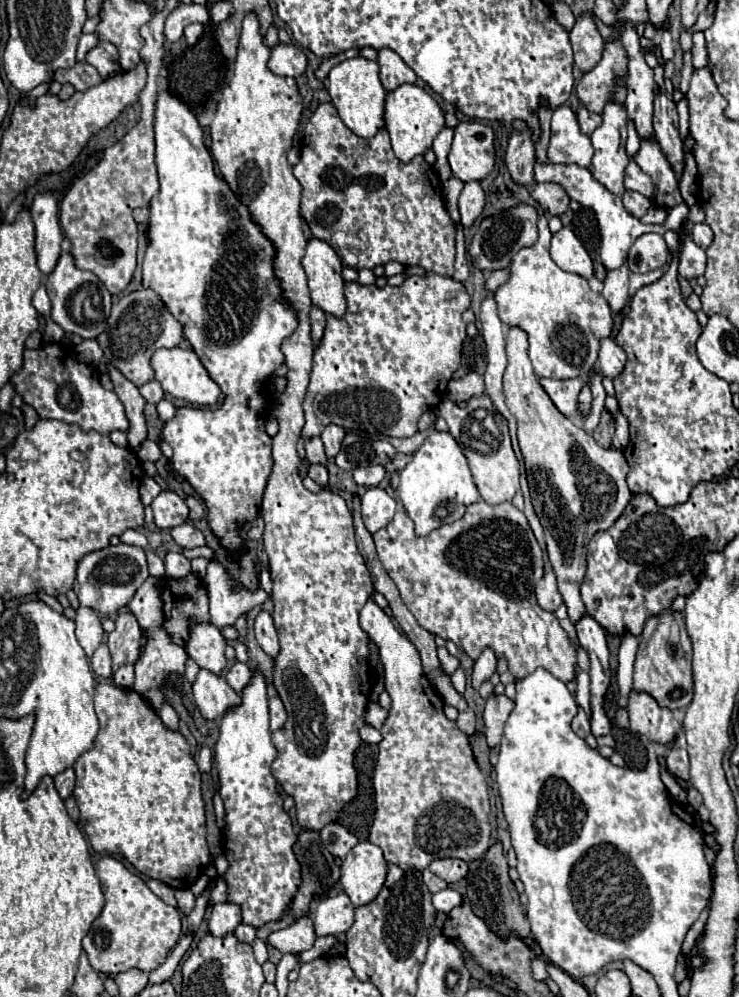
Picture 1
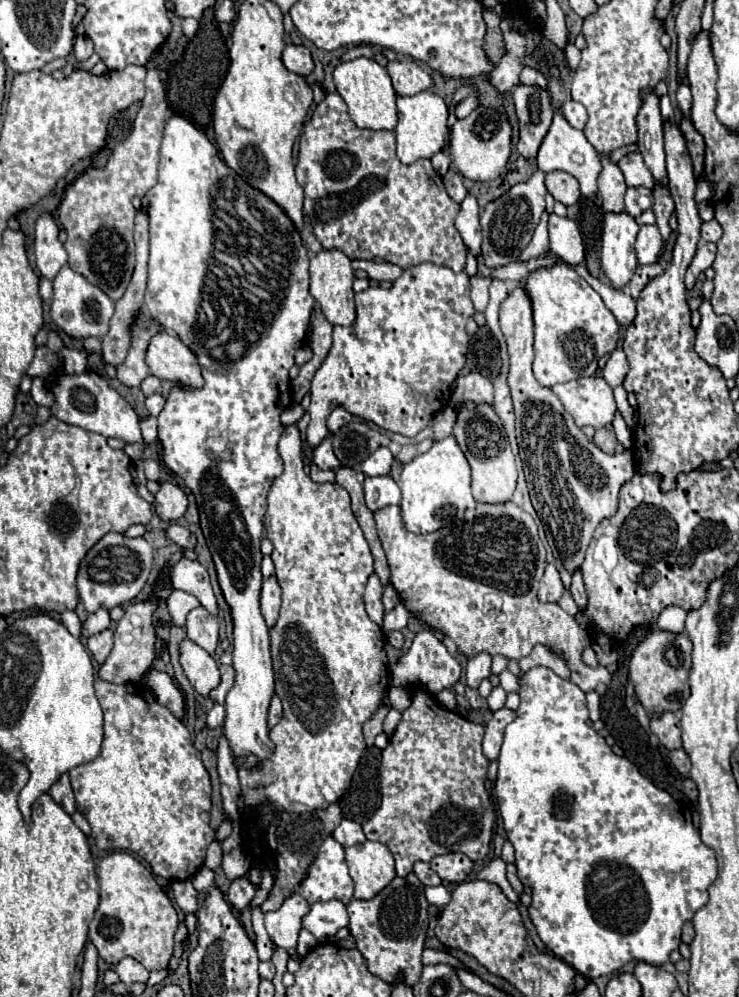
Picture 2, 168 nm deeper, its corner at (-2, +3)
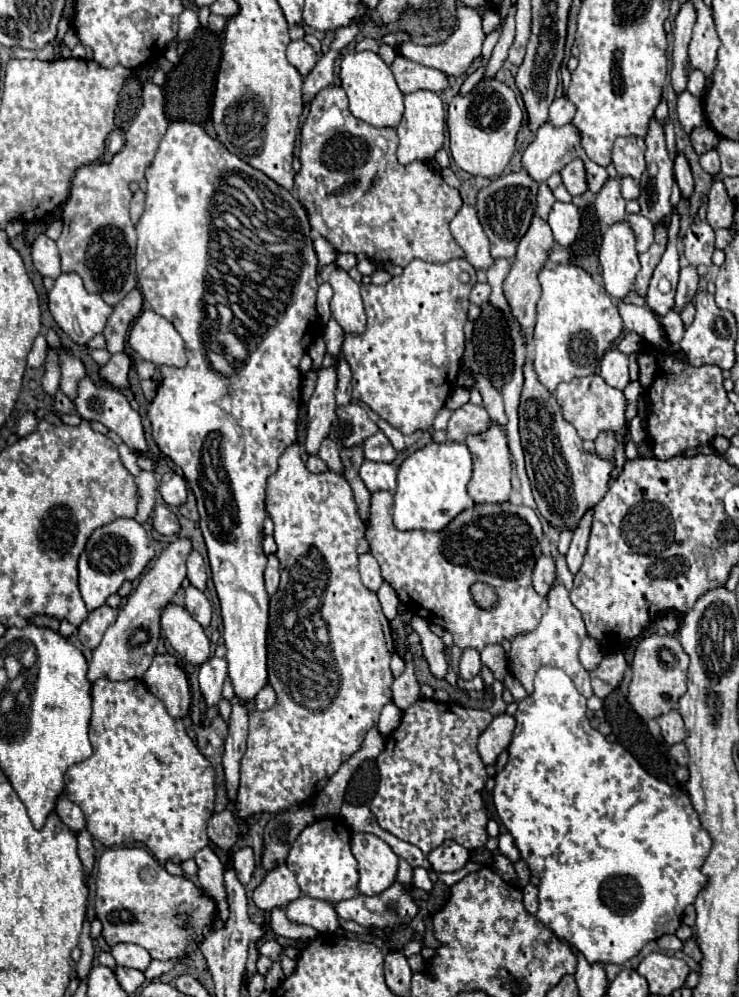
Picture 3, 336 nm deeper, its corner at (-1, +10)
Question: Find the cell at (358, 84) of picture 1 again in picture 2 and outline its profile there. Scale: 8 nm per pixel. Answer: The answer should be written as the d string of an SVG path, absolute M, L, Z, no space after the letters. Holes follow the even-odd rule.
M355 58L349 62L341 62L333 72L333 80L339 96L349 106L351 120L359 128L393 130L397 126L397 108L395 108L397 94L391 86L391 78L387 70L381 64L377 64L373 58Z

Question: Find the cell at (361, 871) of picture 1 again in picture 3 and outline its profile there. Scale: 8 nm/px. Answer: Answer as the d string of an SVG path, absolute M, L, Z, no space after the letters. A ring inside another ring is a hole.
M354 833L350 845L360 865L360 893L378 895L386 891L396 881L398 855L380 837L370 833Z

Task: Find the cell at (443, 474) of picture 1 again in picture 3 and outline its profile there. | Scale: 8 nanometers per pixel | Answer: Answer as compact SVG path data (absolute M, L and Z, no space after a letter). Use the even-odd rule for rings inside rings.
M430 443L406 457L398 469L398 487L394 493L396 529L442 531L458 513L474 507L474 501L466 491L470 477L472 457L464 443Z

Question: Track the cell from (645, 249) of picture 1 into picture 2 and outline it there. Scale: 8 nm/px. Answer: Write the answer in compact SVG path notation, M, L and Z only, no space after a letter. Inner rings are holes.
M641 226L635 242L635 252L637 252L637 262L641 266L653 264L659 260L663 250L663 236L657 226Z

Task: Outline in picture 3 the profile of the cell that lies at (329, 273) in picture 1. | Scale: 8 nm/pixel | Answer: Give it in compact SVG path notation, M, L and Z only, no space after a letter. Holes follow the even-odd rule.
M334 263L320 269L320 279L328 281L334 289L330 303L332 317L346 333L362 335L366 329L366 313L360 297L360 283L356 283L346 271L338 269Z

